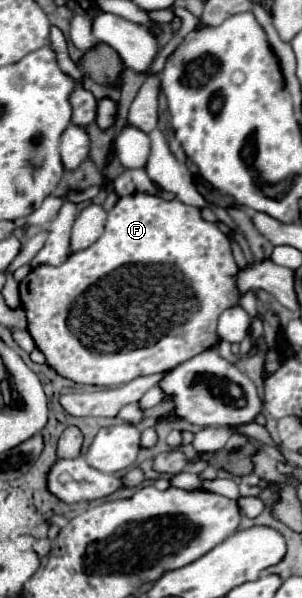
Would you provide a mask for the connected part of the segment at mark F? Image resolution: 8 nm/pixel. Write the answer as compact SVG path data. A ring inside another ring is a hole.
M133 193L133 195L125 195L121 197L115 207L109 211L107 215L107 225L105 225L105 233L101 235L101 239L83 249L83 251L75 251L67 257L67 261L59 267L51 267L51 265L39 265L35 267L21 283L19 283L19 295L21 295L21 305L25 309L25 317L27 317L27 331L33 337L37 349L41 349L41 353L47 359L47 365L61 377L71 379L75 383L81 385L97 385L97 387L113 387L113 385L123 385L133 381L135 377L141 375L153 375L153 373L163 373L169 371L177 365L181 365L183 361L203 353L205 349L209 349L215 341L217 341L217 319L219 315L233 307L235 303L239 303L239 293L235 287L235 273L237 273L237 263L231 255L231 247L229 247L229 239L223 231L219 231L219 227L215 223L209 223L201 217L201 211L197 207L189 207L185 203L181 203L179 199L163 199L159 195L147 195L147 193Z

